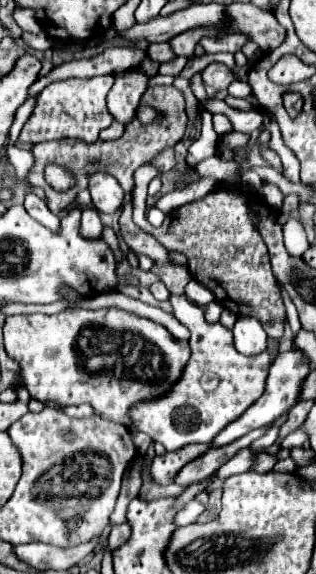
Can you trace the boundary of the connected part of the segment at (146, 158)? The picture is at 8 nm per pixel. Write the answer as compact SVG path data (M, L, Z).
M151 86L147 88L147 92L143 94L141 102L151 102L151 106L159 106L159 110L167 110L167 122L155 122L155 126L139 126L139 120L135 118L133 122L127 124L127 130L121 138L117 140L109 140L109 142L97 142L97 144L87 144L83 140L51 140L51 142L39 142L33 146L33 154L35 154L35 166L29 174L29 182L33 186L39 186L45 190L45 196L49 200L49 208L57 214L59 210L67 208L73 204L77 192L81 192L79 182L75 182L75 186L71 190L65 192L57 192L53 190L47 182L45 182L45 166L47 164L59 164L63 166L67 172L71 172L75 178L81 178L81 174L91 174L91 172L99 172L105 170L111 176L115 176L121 184L121 188L125 190L125 194L133 192L133 172L145 164L145 162L153 162L157 154L161 154L167 146L177 144L187 128L187 114L185 114L185 100L183 100L183 92L177 90L175 86Z

